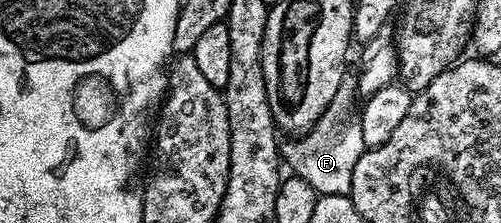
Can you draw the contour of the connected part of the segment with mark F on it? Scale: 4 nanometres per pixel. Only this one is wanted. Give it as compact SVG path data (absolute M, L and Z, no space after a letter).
M348 65L332 102L322 112L313 128L295 139L289 138L287 142L285 140L280 145L280 157L284 165L288 165L294 175L309 182L316 195L348 196L352 190L354 167L366 151L364 135L361 133L361 72L362 69L358 65Z

